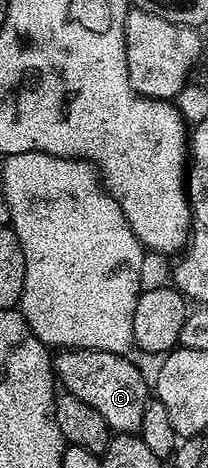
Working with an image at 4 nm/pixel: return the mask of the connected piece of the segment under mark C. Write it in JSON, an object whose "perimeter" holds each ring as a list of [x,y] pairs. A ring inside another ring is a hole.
{"perimeter":[[[65,349],[57,352],[54,357],[54,372],[59,388],[65,393],[82,399],[106,419],[109,430],[113,434],[122,433],[139,434],[142,427],[142,419],[146,415],[146,403],[150,400],[150,385],[144,382],[140,369],[132,361],[127,361],[127,356],[111,353],[110,351],[98,351],[97,349]]]}

